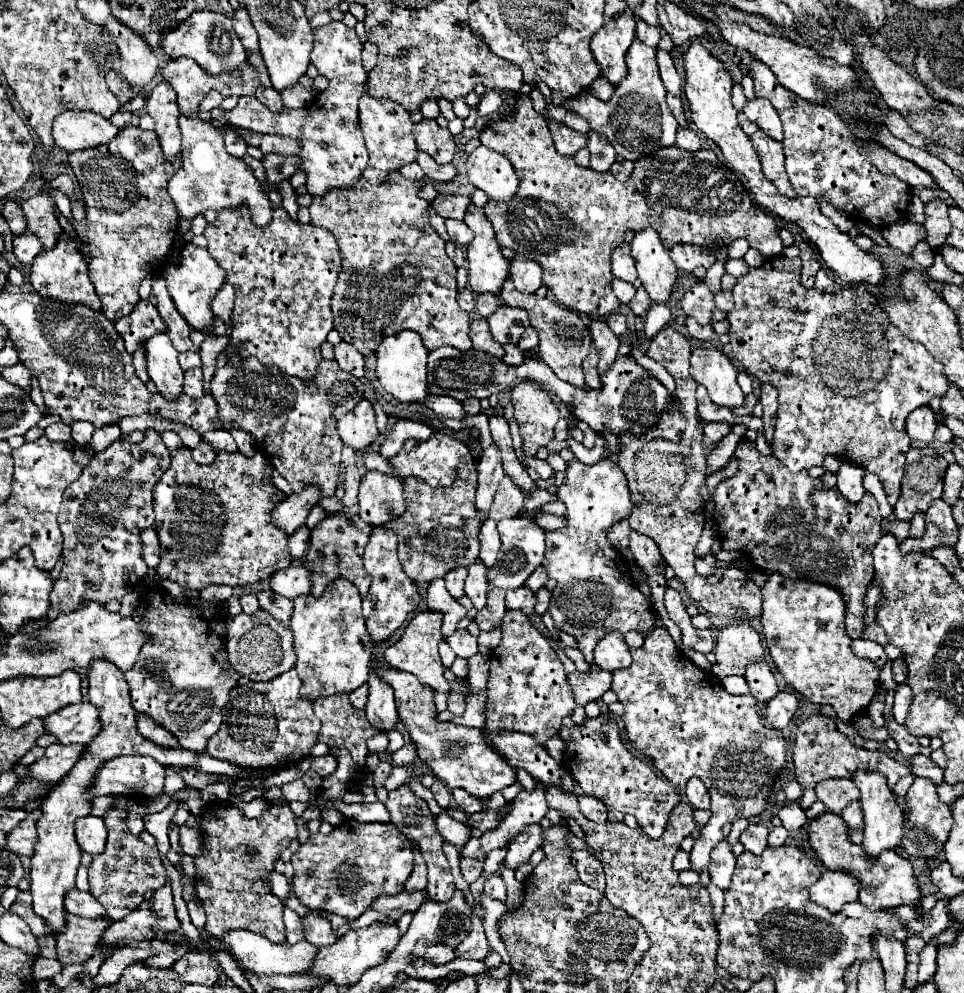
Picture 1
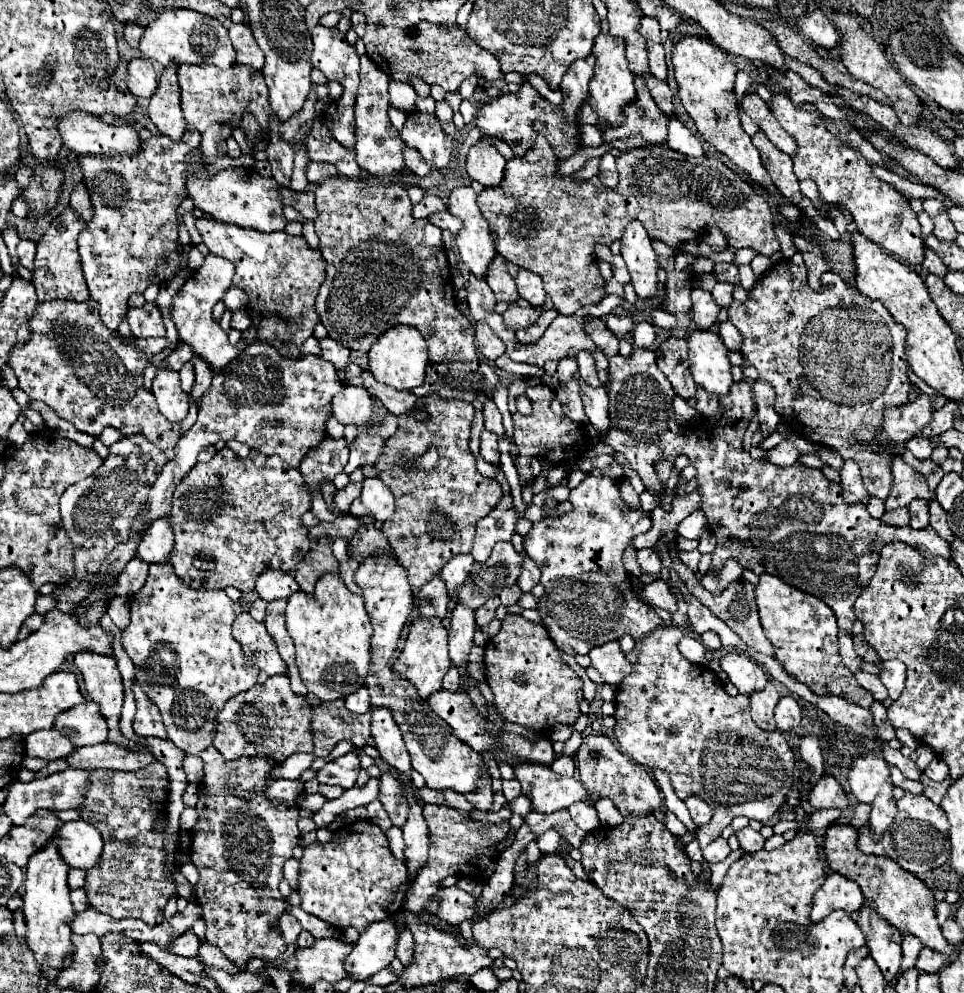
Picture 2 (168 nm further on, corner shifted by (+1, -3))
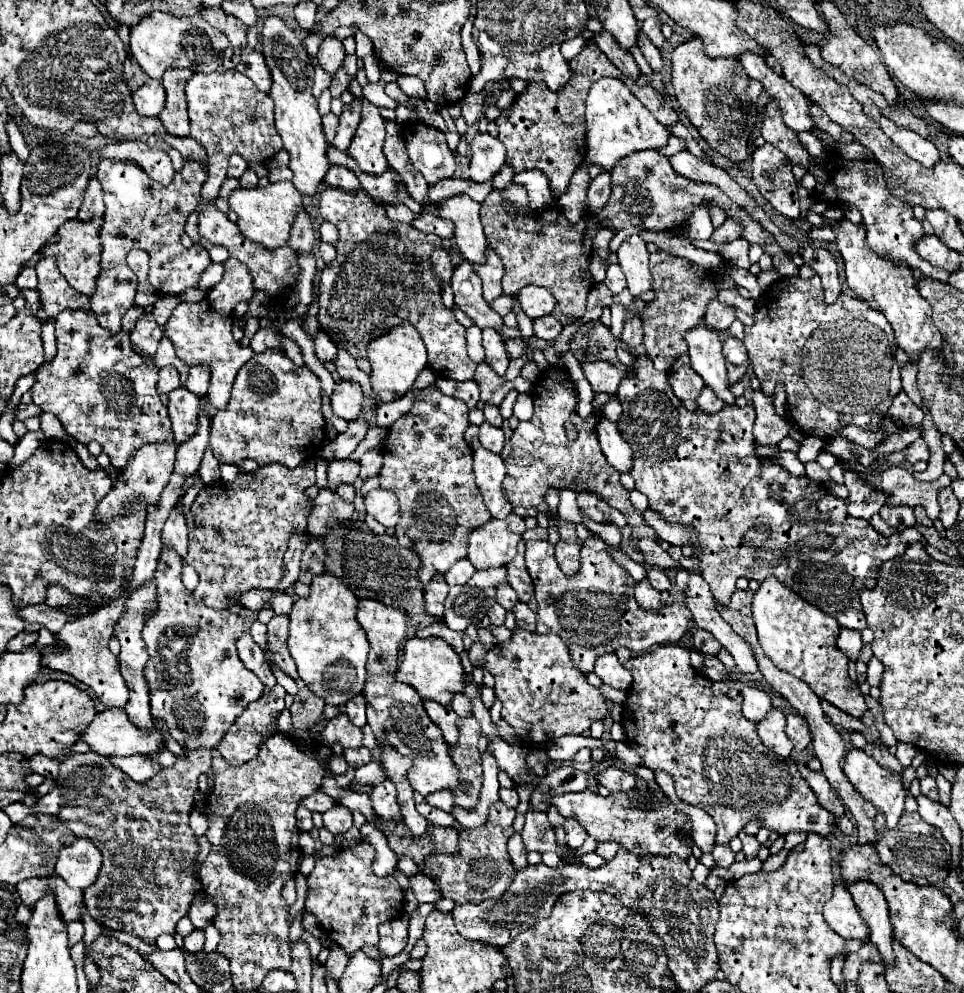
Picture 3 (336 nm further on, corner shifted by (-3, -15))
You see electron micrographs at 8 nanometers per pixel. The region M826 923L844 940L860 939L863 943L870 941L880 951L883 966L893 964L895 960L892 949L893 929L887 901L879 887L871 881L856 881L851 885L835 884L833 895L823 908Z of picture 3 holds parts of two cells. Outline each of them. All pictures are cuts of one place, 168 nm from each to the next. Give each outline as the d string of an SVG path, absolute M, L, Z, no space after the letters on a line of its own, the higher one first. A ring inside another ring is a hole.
M856 881L845 884L847 891L857 907L857 911L869 926L869 939L880 951L883 966L893 964L893 929L887 901L879 887L871 881Z
M835 884L833 895L823 908L826 923L844 940L860 939L866 943L869 939L869 926L852 900L845 884Z

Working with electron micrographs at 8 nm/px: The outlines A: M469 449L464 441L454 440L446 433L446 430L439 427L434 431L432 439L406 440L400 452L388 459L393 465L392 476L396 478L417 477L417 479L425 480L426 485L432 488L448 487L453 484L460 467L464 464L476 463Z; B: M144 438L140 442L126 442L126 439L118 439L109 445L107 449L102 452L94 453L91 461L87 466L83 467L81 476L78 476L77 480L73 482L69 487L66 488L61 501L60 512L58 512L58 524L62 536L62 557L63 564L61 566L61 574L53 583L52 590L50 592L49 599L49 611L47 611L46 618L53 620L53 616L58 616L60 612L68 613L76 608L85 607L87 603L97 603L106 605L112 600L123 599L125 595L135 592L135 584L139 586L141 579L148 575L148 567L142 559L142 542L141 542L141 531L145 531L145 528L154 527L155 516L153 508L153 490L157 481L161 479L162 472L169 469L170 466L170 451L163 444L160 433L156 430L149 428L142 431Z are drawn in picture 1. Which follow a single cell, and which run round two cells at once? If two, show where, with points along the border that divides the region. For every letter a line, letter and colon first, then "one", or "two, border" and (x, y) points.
A: one
B: one

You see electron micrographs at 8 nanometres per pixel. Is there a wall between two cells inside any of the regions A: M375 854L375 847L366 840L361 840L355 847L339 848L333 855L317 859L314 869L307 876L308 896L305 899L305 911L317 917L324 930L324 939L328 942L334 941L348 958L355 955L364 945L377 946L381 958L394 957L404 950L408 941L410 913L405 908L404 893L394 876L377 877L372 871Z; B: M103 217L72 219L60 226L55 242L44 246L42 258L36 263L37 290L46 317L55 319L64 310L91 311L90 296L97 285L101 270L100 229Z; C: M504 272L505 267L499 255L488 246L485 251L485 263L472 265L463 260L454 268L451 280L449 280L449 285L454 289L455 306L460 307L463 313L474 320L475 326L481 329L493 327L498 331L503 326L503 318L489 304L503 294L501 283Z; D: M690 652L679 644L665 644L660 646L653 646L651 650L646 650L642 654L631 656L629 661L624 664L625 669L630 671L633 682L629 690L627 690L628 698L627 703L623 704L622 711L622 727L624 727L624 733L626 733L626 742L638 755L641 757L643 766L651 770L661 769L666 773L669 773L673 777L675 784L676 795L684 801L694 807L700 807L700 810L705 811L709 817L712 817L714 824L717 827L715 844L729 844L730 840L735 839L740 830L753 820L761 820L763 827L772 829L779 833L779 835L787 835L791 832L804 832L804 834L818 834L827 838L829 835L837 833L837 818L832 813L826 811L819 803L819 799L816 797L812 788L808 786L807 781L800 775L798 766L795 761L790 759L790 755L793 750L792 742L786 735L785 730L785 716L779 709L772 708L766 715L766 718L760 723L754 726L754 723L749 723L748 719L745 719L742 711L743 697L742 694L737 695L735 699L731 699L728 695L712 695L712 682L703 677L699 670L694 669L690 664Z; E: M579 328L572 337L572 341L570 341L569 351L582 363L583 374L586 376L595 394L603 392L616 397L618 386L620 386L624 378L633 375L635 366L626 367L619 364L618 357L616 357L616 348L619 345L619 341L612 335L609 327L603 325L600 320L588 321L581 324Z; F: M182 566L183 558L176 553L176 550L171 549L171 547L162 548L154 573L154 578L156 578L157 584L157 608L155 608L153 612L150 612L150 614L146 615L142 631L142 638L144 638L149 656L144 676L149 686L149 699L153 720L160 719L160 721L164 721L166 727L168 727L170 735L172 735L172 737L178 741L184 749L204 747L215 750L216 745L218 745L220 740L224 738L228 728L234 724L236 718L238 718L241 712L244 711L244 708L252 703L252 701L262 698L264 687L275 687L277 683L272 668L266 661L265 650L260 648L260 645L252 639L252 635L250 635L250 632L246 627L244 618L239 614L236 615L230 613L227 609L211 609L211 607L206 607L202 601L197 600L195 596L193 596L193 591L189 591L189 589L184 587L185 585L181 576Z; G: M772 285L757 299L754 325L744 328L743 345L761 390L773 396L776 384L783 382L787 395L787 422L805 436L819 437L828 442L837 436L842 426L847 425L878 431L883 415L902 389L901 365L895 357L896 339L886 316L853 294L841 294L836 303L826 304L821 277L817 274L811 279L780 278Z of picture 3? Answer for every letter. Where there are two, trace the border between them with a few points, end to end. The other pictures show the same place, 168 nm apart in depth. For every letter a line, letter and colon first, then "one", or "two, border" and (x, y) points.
A: two, border (405, 911), (403, 910), (384, 921), (377, 928), (377, 945)
B: two, border (42, 256), (49, 255), (65, 280), (74, 289), (89, 296)
C: two, border (473, 265), (473, 270), (480, 279), (481, 296), (488, 304)
D: two, border (755, 726), (759, 739), (769, 750), (781, 757), (789, 758)
E: two, border (582, 364), (595, 360), (604, 360), (612, 364), (618, 364)
F: two, border (246, 628), (235, 641), (236, 653), (239, 660), (265, 686)
G: one

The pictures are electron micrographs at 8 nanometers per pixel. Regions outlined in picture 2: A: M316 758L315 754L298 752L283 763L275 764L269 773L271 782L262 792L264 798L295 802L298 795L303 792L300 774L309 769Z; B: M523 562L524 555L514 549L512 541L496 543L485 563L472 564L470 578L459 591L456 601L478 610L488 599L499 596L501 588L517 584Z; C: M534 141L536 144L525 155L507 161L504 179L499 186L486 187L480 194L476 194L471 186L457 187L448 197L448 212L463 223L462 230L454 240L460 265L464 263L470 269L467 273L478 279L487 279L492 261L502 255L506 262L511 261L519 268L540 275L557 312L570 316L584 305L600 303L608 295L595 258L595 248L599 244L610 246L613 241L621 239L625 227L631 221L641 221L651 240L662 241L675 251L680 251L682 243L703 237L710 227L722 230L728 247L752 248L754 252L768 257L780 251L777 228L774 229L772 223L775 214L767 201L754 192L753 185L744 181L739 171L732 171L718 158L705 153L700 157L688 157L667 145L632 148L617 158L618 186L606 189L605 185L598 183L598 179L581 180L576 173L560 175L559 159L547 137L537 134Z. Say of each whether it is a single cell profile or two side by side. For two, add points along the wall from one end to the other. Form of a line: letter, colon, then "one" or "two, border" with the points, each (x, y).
A: two, border (271, 780), (279, 777), (298, 780)
B: one
C: two, border (477, 194), (476, 202), (481, 214), (488, 223), (495, 248), (499, 254)

